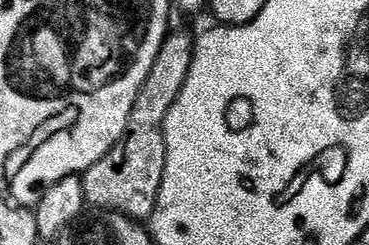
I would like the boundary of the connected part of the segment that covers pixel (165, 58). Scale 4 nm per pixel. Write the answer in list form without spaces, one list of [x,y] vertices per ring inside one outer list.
[[[171,29],[162,42],[160,52],[156,52],[156,60],[152,64],[152,72],[144,80],[140,92],[136,96],[136,104],[132,104],[132,112],[128,116],[126,131],[123,132],[121,140],[111,148],[92,168],[88,168],[81,175],[82,194],[87,203],[98,212],[113,212],[122,214],[125,218],[135,220],[149,219],[154,212],[154,205],[160,192],[160,184],[164,176],[164,164],[166,163],[166,117],[180,92],[184,88],[184,80],[190,71],[190,64],[194,59],[195,35],[186,30]]]

